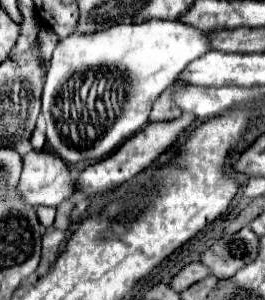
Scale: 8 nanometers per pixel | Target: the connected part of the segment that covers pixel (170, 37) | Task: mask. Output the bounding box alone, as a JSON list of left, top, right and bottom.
[41,20,215,164]

